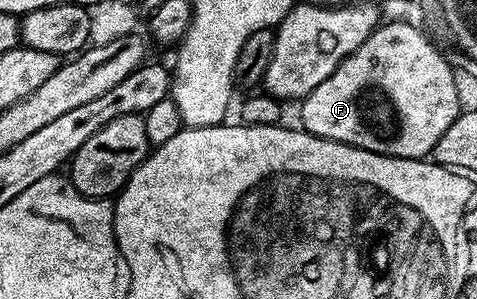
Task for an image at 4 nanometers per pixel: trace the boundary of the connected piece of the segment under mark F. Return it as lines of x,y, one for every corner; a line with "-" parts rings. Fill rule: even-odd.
400,20
393,24
381,23
354,54
336,67
326,82
314,86
312,93
299,101
303,131
383,156
407,160
431,157
434,146
438,146
438,138
450,130
461,113
454,76
453,65
448,65
447,58
414,25
403,24

